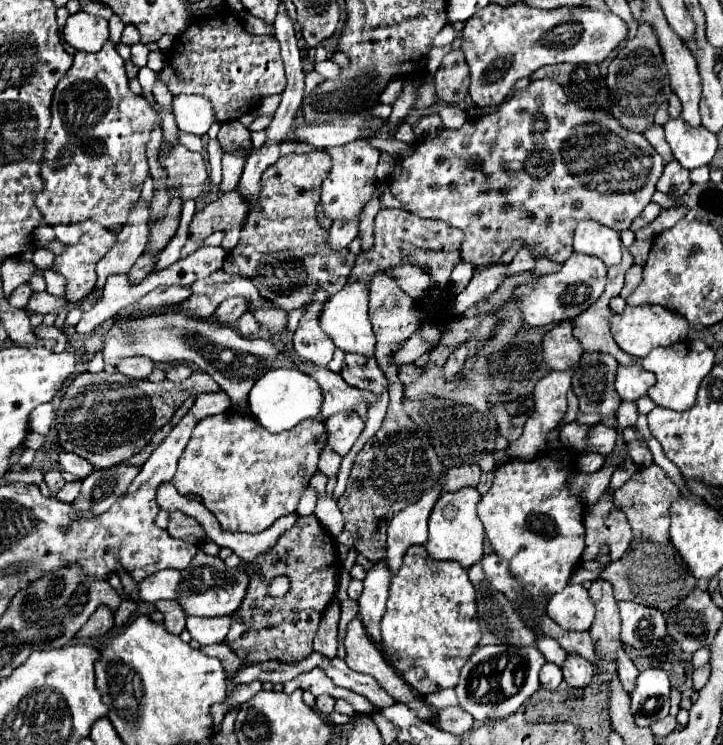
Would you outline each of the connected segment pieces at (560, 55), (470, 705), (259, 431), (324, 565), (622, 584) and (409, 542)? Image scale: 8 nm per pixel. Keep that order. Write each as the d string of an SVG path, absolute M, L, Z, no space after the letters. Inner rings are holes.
M522 2L510 8L488 4L484 10L476 12L462 30L462 52L466 54L472 74L472 102L478 108L498 106L508 98L518 80L532 76L538 68L548 64L600 64L626 38L626 32L628 28L622 18L594 8L562 6L540 10Z
M480 646L472 658L464 664L460 672L460 682L456 694L460 708L464 708L476 722L502 720L514 714L538 688L538 672L546 658L536 646L516 648L516 646Z
M230 408L222 414L204 418L196 426L184 454L180 456L178 472L172 478L172 484L184 496L200 496L202 504L216 516L222 530L250 534L262 532L270 528L280 516L296 512L304 486L308 486L310 478L318 470L318 456L326 446L326 438L328 432L322 418L312 418L308 422L300 422L300 426L294 426L288 432L272 434L264 426L260 426L260 422L252 418L252 414L240 414Z
M302 516L292 530L286 530L280 536L280 542L272 548L272 552L262 554L252 564L246 564L246 570L252 578L252 584L248 586L248 594L240 610L232 614L232 628L226 636L226 644L238 654L244 664L266 662L268 658L276 658L280 662L298 662L300 658L306 658L312 652L312 638L318 630L324 606L328 606L328 602L336 594L338 574L342 570L340 560L336 560L334 538L328 534L328 530L324 530L324 526L320 526L320 522L316 522L316 516ZM276 576L286 576L290 580L290 590L282 598L272 598L268 594L268 586Z
M672 542L638 544L620 560L610 562L598 578L612 584L616 600L634 600L638 604L654 606L660 612L672 610L680 604L680 600L684 600L692 590L696 590L696 578L692 576L692 572L688 570L682 556L676 552Z
M440 486L436 490L430 490L420 498L420 502L404 508L392 522L388 524L388 556L386 556L386 566L392 574L396 574L402 566L402 558L406 550L414 544L424 546L428 540L428 518L432 512L434 502L440 496Z

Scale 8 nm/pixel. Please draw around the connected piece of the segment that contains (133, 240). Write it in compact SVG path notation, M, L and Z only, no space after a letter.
M138 202L136 208L128 216L128 224L120 230L116 246L98 262L96 272L98 272L98 282L94 292L90 292L82 304L80 310L88 312L100 298L102 298L102 288L108 276L112 274L128 274L130 268L134 266L136 258L144 252L146 242L148 242L148 206L144 202Z

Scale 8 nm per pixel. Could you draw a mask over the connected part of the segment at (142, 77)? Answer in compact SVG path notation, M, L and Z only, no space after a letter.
M148 66L140 68L140 72L138 72L138 80L140 80L140 84L142 84L142 90L144 90L146 94L150 94L150 96L152 96L150 88L152 88L152 84L154 84L154 78L156 78L156 72L154 72L154 70L150 70Z

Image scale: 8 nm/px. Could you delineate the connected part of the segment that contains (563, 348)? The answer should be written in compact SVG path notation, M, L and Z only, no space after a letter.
M570 322L556 324L542 338L544 362L550 370L566 370L568 366L576 366L582 356L582 346L572 334Z

